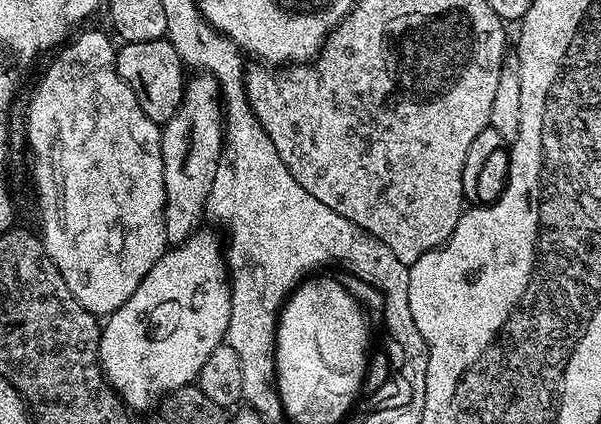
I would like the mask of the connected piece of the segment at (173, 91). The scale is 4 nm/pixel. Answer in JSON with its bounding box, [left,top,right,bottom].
[115,38,185,126]

